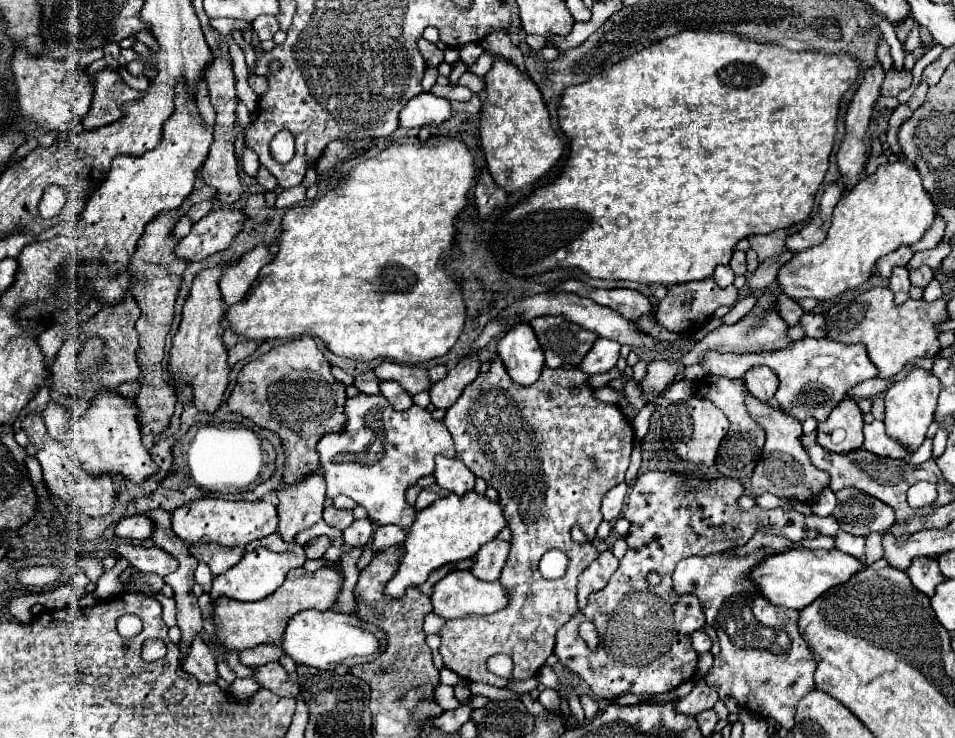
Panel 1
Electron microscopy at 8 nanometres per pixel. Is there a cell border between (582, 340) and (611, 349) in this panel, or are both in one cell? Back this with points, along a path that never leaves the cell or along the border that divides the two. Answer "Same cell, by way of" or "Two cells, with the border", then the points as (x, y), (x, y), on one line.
Two cells, with the border (579, 366), (583, 362), (585, 355), (593, 348), (598, 337)

